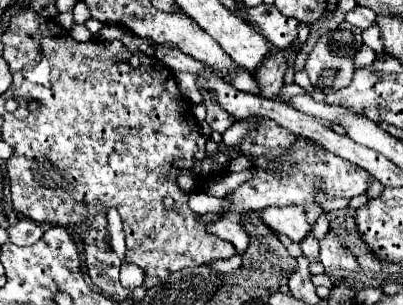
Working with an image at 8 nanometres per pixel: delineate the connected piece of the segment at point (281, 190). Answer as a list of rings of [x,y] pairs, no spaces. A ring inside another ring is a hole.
[[[262,118],[256,124],[256,130],[252,134],[246,134],[242,142],[234,148],[236,152],[250,158],[252,168],[256,168],[256,174],[248,182],[238,186],[234,192],[224,196],[224,200],[228,202],[222,210],[224,214],[262,210],[266,206],[298,204],[306,210],[308,224],[314,226],[318,216],[322,214],[322,206],[316,202],[316,194],[326,194],[328,198],[354,198],[364,194],[368,188],[370,176],[360,166],[342,160],[324,148],[316,148],[314,142],[290,134],[268,118]],[[316,180],[322,182],[322,188],[318,188]]]

